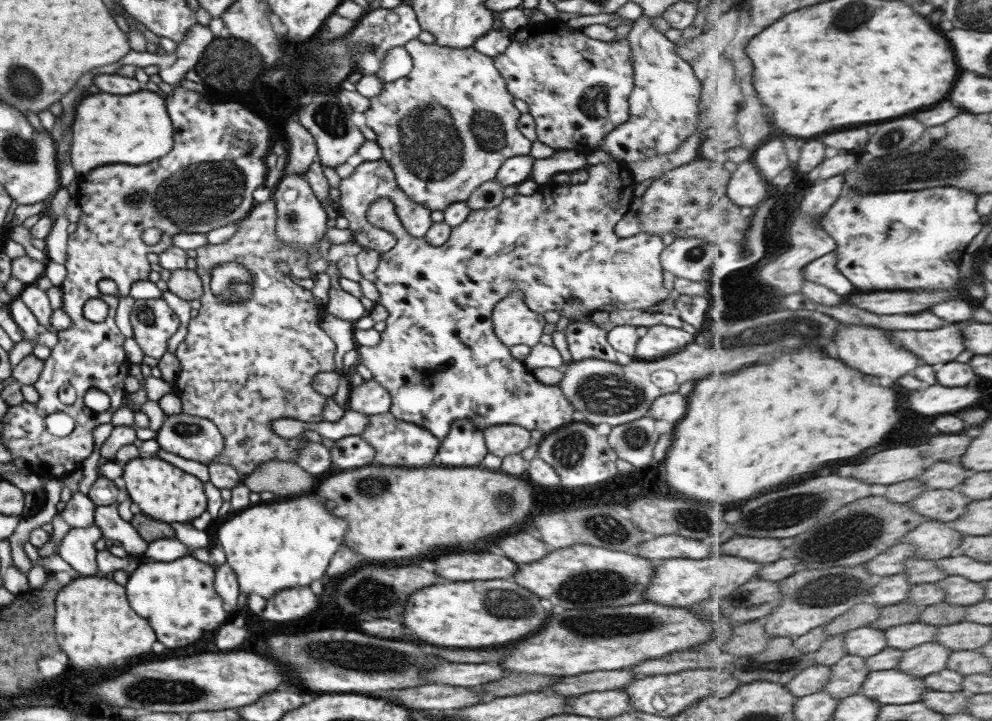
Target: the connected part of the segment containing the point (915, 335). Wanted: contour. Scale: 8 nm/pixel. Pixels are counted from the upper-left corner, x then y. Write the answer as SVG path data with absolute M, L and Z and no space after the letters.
M951 323L942 330L898 330L894 332L894 340L902 346L916 352L926 364L946 364L954 362L960 354L964 354L966 338L964 326L966 323Z

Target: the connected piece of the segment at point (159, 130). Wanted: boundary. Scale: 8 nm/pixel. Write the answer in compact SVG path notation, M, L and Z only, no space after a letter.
M136 92L128 96L94 94L84 98L76 108L72 126L71 163L78 176L92 172L104 164L132 164L152 162L172 150L174 130L166 112L166 102L156 92Z

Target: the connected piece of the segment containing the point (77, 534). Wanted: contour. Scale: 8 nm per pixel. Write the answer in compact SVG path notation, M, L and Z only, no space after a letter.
M94 523L86 528L71 529L64 536L58 548L58 555L81 576L102 575L97 567L97 550L95 548L95 543L100 539L102 539L102 532Z

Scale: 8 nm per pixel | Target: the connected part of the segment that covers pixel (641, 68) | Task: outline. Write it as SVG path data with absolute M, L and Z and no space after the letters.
M642 15L627 36L632 52L634 87L629 96L629 120L614 128L596 148L626 165L661 154L675 154L699 123L700 106L710 85L708 67L691 67L676 53L675 44L654 27L654 18Z

